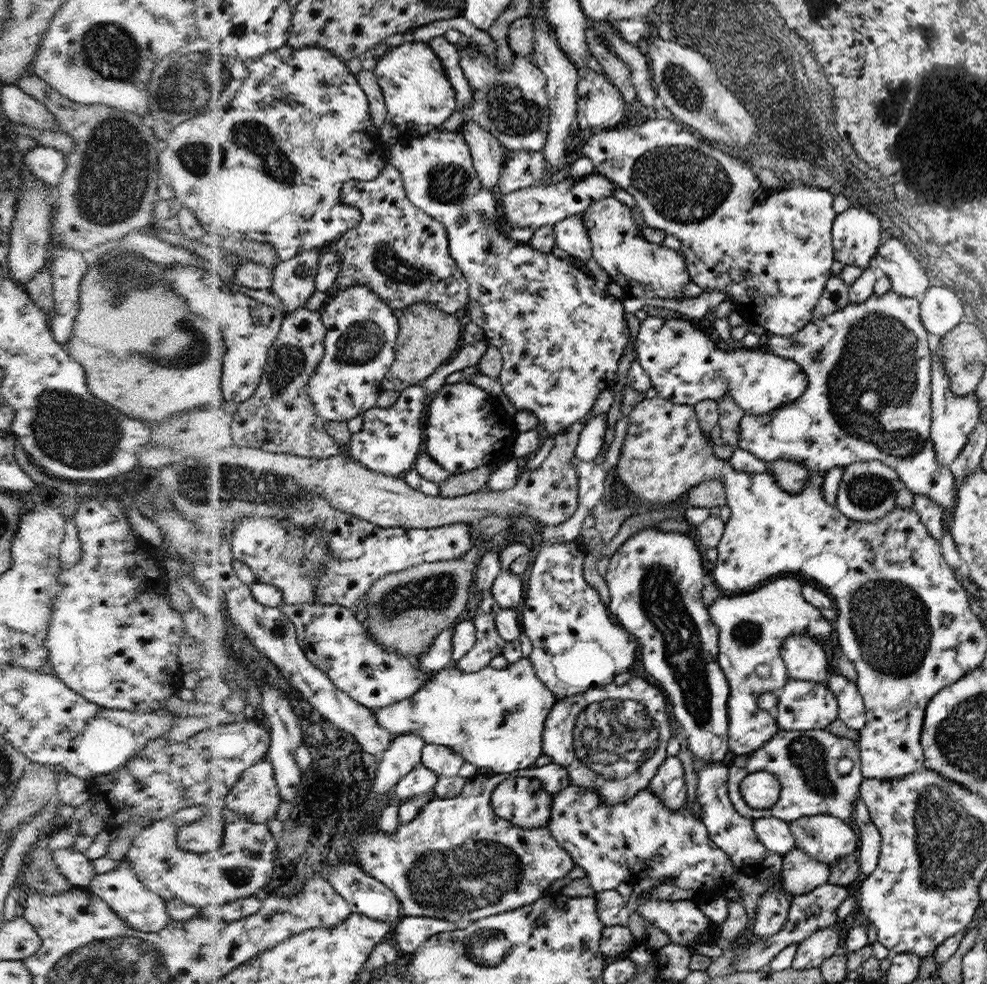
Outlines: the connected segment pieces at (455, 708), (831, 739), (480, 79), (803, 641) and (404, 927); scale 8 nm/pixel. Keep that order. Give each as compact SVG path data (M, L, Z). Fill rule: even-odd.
M522 657L520 660L509 664L506 668L498 670L497 667L484 667L478 672L468 672L461 671L457 666L450 666L448 668L442 669L436 678L427 682L427 684L412 698L406 698L402 702L397 702L392 706L387 706L386 708L372 708L372 710L377 714L377 717L381 720L381 723L386 727L392 730L395 734L393 737L393 742L399 736L410 734L411 732L417 735L420 735L422 738L427 740L427 744L439 744L444 746L449 746L453 748L459 755L462 755L462 758L466 759L467 763L472 763L480 771L502 774L502 773L514 773L517 770L522 770L522 768L532 767L532 764L535 764L534 760L542 756L542 745L543 745L543 736L542 732L545 732L544 720L552 708L557 704L556 695L541 682L540 676L537 674L536 668L533 666L533 663L530 662L529 657Z
M780 728L764 748L733 757L729 769L729 797L733 807L743 817L754 821L772 816L791 823L802 817L830 814L850 822L854 802L859 799L860 784L866 779L860 772L860 759L861 754L858 754L854 740L848 737L832 734L827 729L801 731ZM842 758L850 758L853 762L852 769L847 774L840 774L836 769L838 760ZM760 770L775 774L782 787L777 802L767 809L753 809L740 795L740 782L748 774Z
M465 41L460 43L460 51L460 68L464 80L472 87L474 99L469 120L476 121L482 130L490 132L510 151L542 151L549 138L551 118L544 73L519 54L515 55L513 67L507 71L498 68L494 57L476 55L473 46Z
M795 634L783 642L782 656L789 678L824 683L828 660L822 644L807 634Z
M405 915L394 927L393 937L405 954L413 955L428 938L440 932L458 930L459 922L429 916Z

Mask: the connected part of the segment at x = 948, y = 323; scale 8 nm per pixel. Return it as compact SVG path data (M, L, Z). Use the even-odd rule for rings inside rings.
M929 287L921 302L923 325L930 334L940 336L960 324L964 306L951 288Z

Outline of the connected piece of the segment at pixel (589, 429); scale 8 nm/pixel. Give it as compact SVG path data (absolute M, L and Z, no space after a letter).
M608 413L593 416L579 434L575 456L594 463L595 458L602 452L607 427Z

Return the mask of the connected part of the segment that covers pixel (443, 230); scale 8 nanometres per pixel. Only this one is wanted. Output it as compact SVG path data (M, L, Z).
M392 164L385 168L385 172L373 181L351 180L345 184L342 202L360 208L362 222L332 246L338 249L345 260L338 279L337 289L356 285L372 287L383 299L386 299L393 309L402 314L412 305L428 301L434 306L450 314L459 314L463 306L469 304L469 283L464 272L453 257L451 240L447 226L438 219L428 215L409 198L402 171Z

